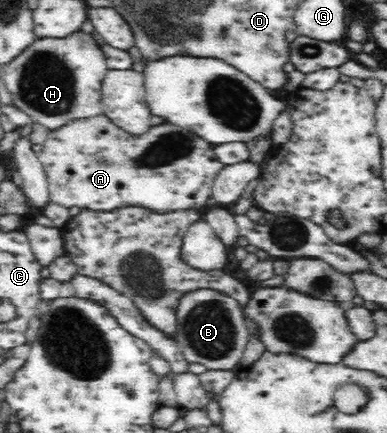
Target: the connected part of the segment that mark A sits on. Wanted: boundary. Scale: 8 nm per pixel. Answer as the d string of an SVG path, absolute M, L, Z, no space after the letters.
M105 115L70 122L49 131L43 148L37 152L47 177L47 190L52 203L66 209L80 208L94 212L112 212L127 206L139 206L156 211L199 209L211 197L218 174L225 169L215 154L214 146L183 128L163 123L140 136L128 134Z

